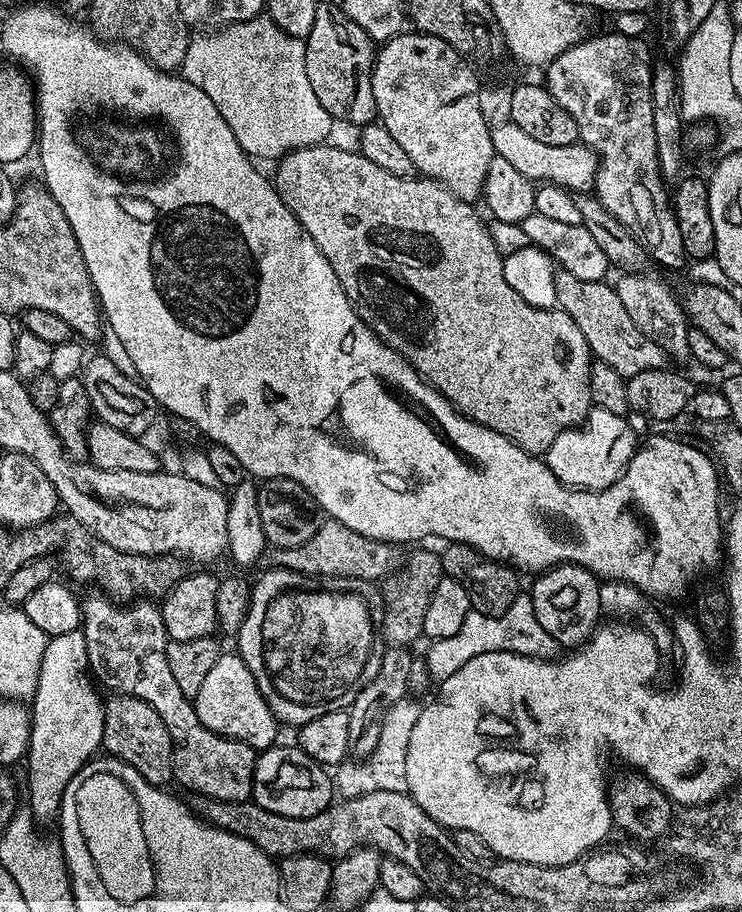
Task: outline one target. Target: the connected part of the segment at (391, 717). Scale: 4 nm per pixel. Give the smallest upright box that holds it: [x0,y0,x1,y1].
[334,698,421,798]

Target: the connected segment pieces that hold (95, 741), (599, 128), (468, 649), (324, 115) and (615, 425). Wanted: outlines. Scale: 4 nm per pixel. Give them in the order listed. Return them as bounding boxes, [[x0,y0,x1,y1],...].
[[26,629,105,823],[544,32,686,268],[426,594,562,682],[182,14,334,162],[546,406,638,492]]

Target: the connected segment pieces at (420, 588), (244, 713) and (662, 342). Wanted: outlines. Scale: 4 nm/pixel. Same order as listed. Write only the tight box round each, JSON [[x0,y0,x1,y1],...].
[[381,550,445,647],[194,651,277,750],[614,270,690,361]]

